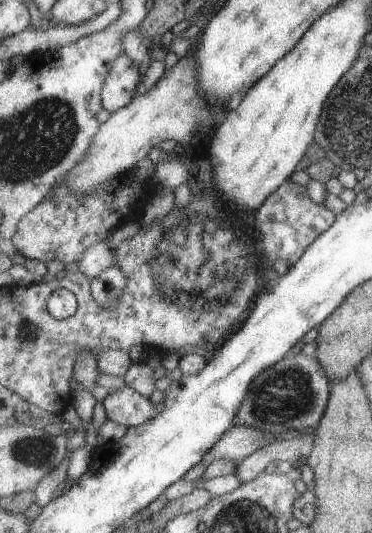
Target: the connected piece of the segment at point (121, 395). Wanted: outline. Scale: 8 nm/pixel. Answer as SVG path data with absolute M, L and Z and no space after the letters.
M127 384L123 389L108 394L102 402L106 418L125 424L128 428L142 426L157 415L151 400Z

